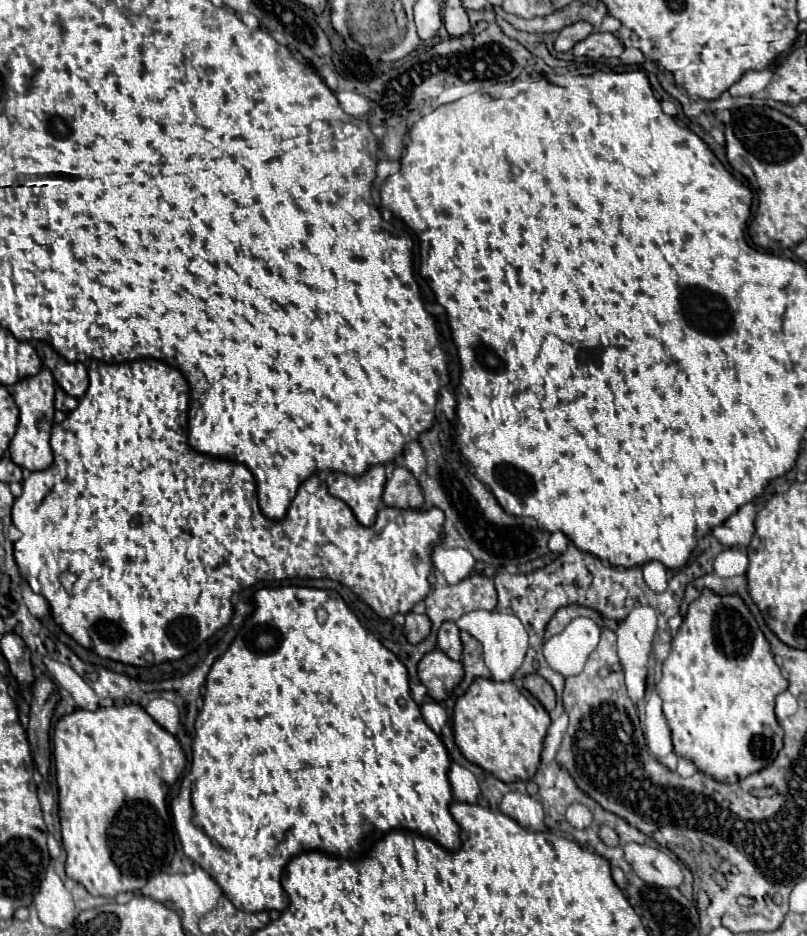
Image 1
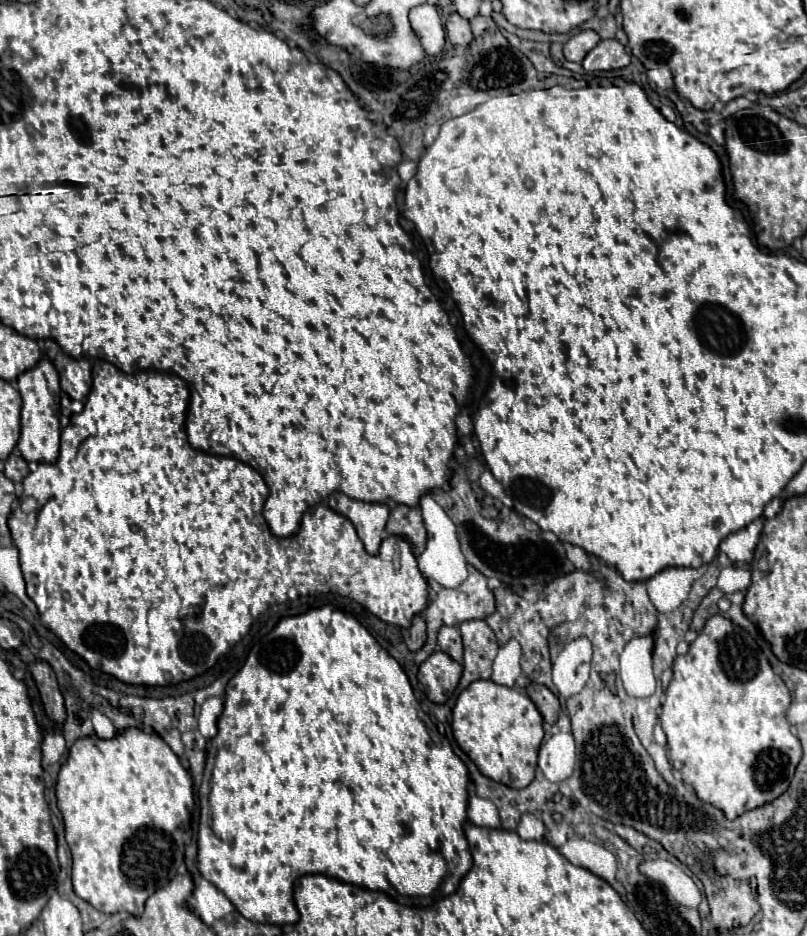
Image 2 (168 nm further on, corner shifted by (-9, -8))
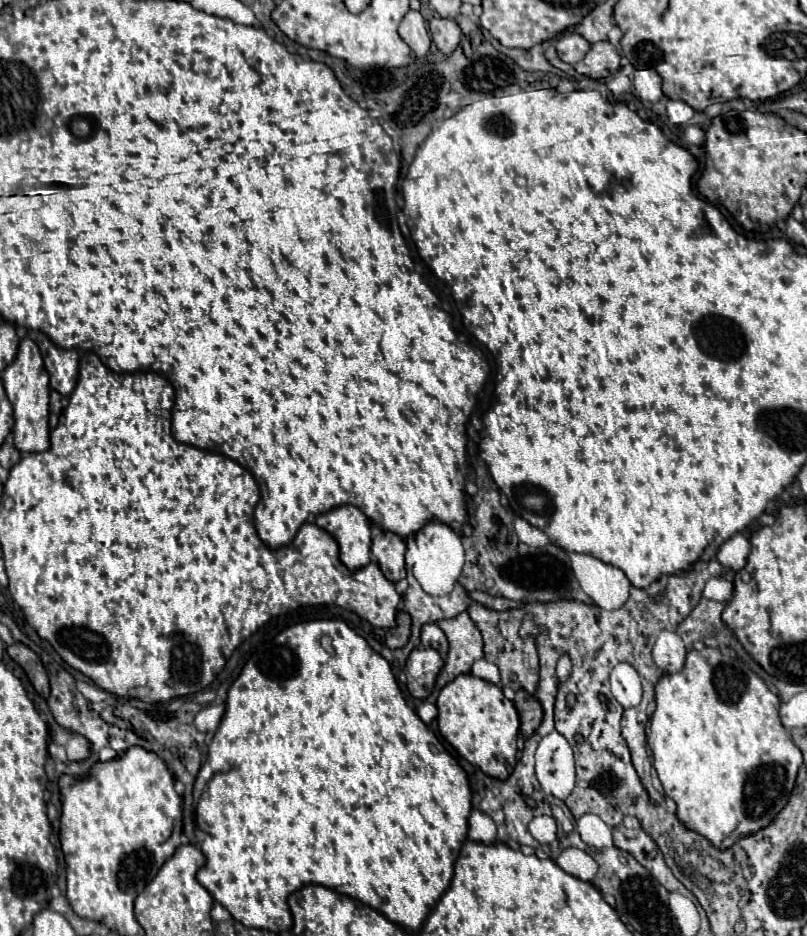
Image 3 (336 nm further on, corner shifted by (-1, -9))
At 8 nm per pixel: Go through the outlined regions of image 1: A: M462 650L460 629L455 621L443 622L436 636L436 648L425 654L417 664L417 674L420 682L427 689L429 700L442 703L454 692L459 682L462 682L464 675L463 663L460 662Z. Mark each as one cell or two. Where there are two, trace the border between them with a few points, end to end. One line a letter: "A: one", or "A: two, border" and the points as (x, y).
A: two, border (436, 647), (449, 657), (459, 661)

